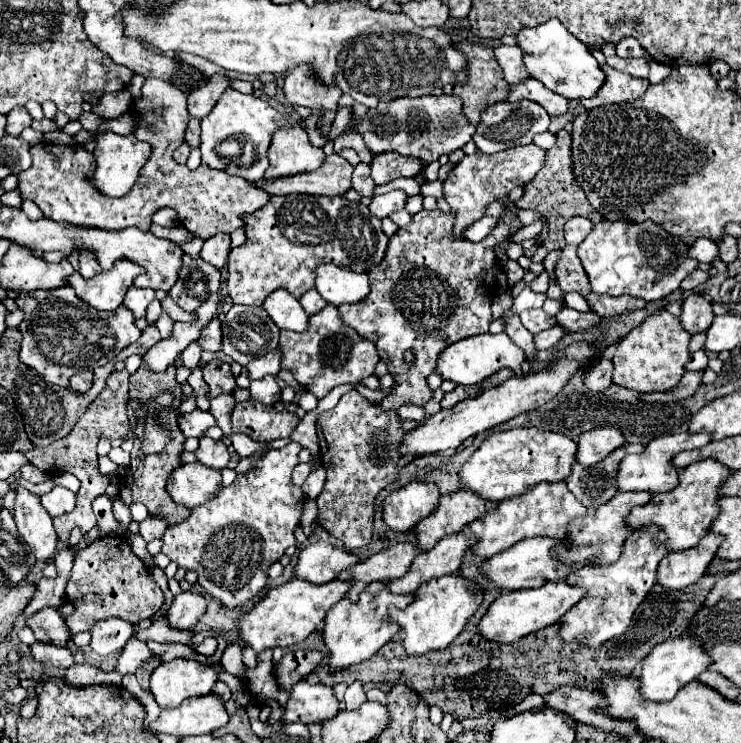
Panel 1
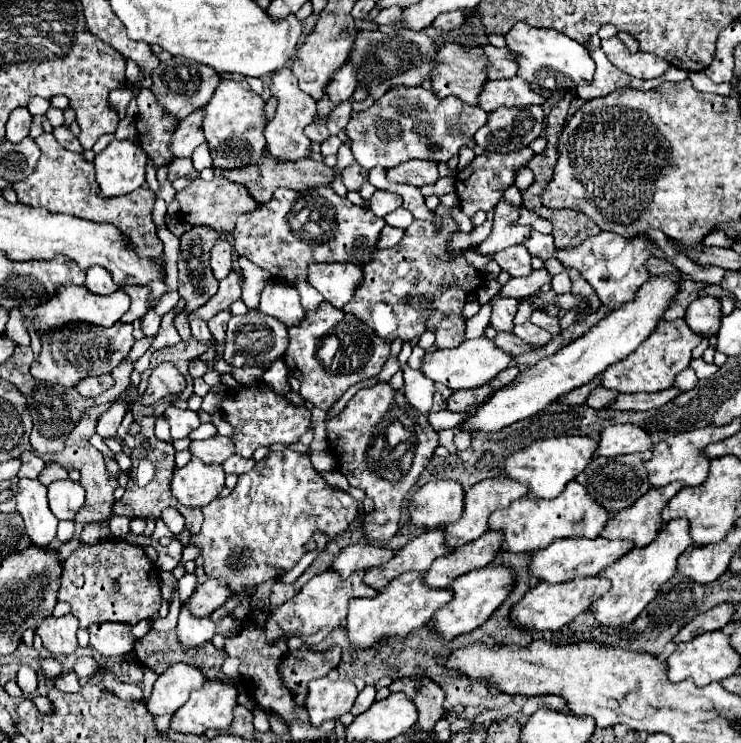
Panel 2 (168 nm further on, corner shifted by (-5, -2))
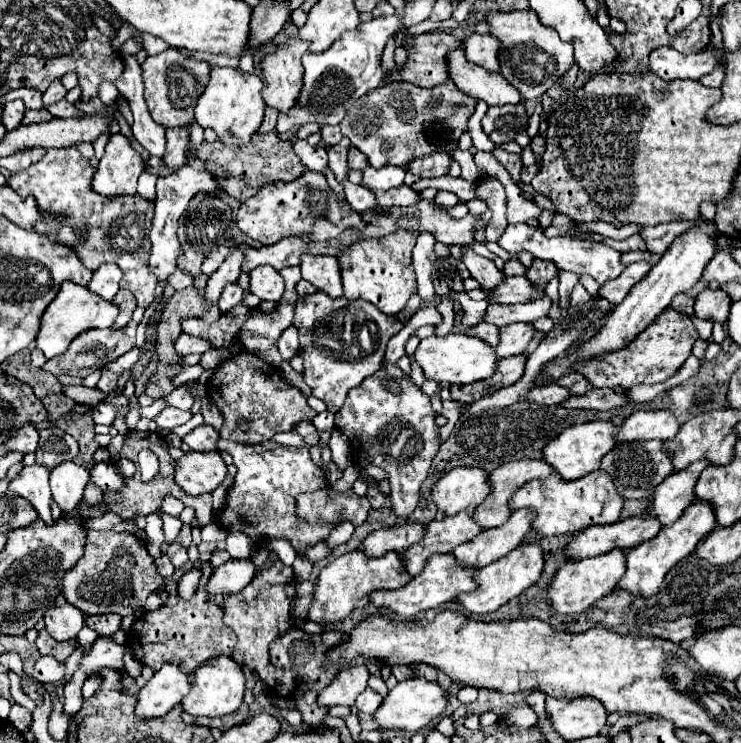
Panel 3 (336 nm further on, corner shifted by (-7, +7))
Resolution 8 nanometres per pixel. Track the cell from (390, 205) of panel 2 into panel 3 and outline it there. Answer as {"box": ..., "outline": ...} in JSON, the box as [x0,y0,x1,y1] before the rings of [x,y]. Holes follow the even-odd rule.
{"box":[363,165,405,191],"outline":[[[367,165],[363,169],[363,183],[369,185],[371,189],[383,189],[385,191],[391,187],[399,187],[399,185],[403,185],[403,177],[405,177],[405,169],[395,167],[395,165],[383,165],[381,169]]]}

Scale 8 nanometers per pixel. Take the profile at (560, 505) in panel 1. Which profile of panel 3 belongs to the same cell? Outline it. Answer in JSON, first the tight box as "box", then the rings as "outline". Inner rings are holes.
{"box":[511,471,623,535],"outline":[[[593,471],[591,475],[585,475],[575,481],[565,481],[561,475],[553,473],[547,479],[535,479],[523,485],[515,491],[515,497],[511,499],[513,509],[529,507],[537,511],[537,519],[533,521],[533,529],[543,535],[561,535],[561,533],[577,533],[591,525],[605,525],[605,523],[617,523],[621,509],[623,509],[623,497],[619,495],[617,487],[613,485],[613,477],[607,471]]]}

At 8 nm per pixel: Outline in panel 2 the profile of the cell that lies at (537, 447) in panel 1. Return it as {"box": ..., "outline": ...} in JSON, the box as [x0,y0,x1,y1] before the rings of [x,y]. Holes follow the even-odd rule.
{"box":[503,436,597,498],"outline":[[[557,436],[535,440],[531,446],[511,452],[503,464],[503,476],[527,486],[527,498],[557,498],[563,488],[591,462],[591,456],[597,448],[593,438],[585,436]]]}

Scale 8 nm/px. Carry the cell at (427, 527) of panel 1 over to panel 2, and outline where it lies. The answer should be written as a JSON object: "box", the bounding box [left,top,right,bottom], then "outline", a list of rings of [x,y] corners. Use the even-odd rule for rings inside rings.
{"box":[445,476,525,548],"outline":[[[497,476],[497,478],[489,478],[489,480],[483,480],[483,482],[479,482],[479,484],[475,484],[475,486],[471,486],[467,492],[465,492],[465,508],[463,508],[463,516],[457,520],[457,522],[453,522],[453,524],[449,524],[447,528],[445,528],[445,544],[449,546],[449,548],[459,548],[459,546],[463,546],[463,544],[467,544],[467,542],[473,542],[473,540],[477,540],[481,534],[485,534],[489,528],[487,528],[487,520],[489,520],[489,516],[495,512],[495,510],[499,510],[499,508],[507,508],[513,500],[519,500],[519,498],[523,498],[525,496],[525,486],[519,486],[517,482],[509,482],[509,478],[505,478],[505,476]]]}

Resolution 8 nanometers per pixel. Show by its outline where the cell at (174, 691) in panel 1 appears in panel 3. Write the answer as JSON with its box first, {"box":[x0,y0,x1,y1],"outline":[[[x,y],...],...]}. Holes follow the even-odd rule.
{"box":[135,665,191,719],"outline":[[[163,665],[139,691],[135,717],[155,719],[167,715],[191,691],[189,675],[183,675],[179,665]]]}

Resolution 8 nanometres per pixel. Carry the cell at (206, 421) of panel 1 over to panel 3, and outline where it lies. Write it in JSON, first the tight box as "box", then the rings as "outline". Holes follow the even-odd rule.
{"box":[155,407,191,429],"outline":[[[165,407],[157,417],[155,417],[155,423],[161,427],[161,429],[173,429],[177,425],[183,425],[185,421],[191,419],[191,411],[183,413],[179,409],[173,409],[173,407]]]}

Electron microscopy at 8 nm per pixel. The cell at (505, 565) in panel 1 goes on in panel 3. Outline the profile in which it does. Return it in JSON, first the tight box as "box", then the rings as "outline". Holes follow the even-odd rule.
{"box":[567,513,663,559],"outline":[[[643,513],[641,517],[627,517],[623,521],[611,525],[597,525],[581,531],[575,541],[567,547],[567,555],[571,559],[587,559],[597,557],[613,549],[631,549],[643,541],[653,539],[663,525],[657,517]]]}

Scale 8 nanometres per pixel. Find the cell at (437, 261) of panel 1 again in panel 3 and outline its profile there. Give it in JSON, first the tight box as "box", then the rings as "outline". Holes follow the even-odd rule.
{"box":[339,231,417,315],"outline":[[[395,231],[381,239],[361,239],[347,249],[343,249],[339,257],[341,279],[347,299],[363,299],[373,303],[387,315],[399,313],[405,307],[407,299],[417,291],[415,273],[411,265],[411,251],[415,247],[417,231]]]}

